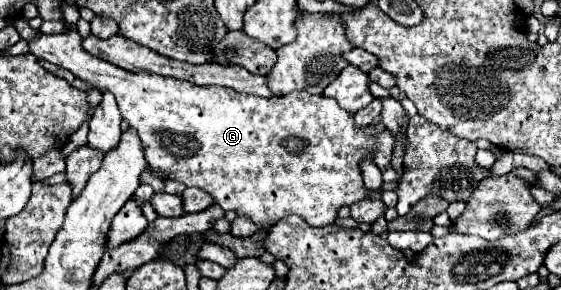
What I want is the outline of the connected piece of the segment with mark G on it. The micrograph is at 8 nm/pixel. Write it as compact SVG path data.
M68 24L68 30L62 34L42 34L28 44L30 54L70 70L76 78L80 78L90 88L100 90L102 94L114 94L122 118L138 132L146 162L152 170L160 170L170 180L178 180L186 186L208 192L226 212L234 210L240 216L248 216L262 230L270 230L278 220L290 214L300 216L310 226L328 226L336 220L342 206L350 206L356 200L364 200L382 191L382 188L370 191L364 186L358 162L370 152L368 138L376 138L384 126L376 124L368 128L356 128L352 114L344 112L332 98L314 96L306 90L278 98L260 98L222 86L196 86L188 80L124 72L120 66L112 66L96 56L90 56L82 48L80 34L74 24Z

